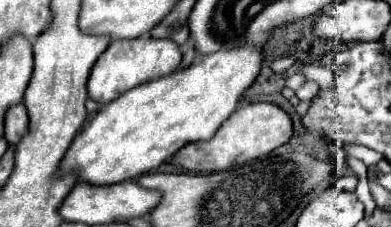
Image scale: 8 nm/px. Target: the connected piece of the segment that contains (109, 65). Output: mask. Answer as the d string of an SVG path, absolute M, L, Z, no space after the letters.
M137 37L137 39L113 39L109 47L95 61L89 75L89 97L97 103L109 103L127 89L137 87L139 83L159 79L173 73L181 63L181 49L171 39L155 37Z

